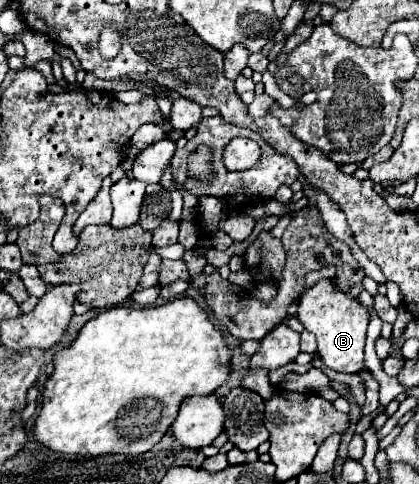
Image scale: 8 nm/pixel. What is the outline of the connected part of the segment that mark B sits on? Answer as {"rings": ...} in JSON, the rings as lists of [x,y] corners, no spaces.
{"rings":[[[320,279],[310,287],[298,303],[300,323],[316,335],[318,355],[324,365],[340,373],[358,373],[364,367],[364,339],[368,327],[368,311],[356,299],[340,291],[332,279]]]}

